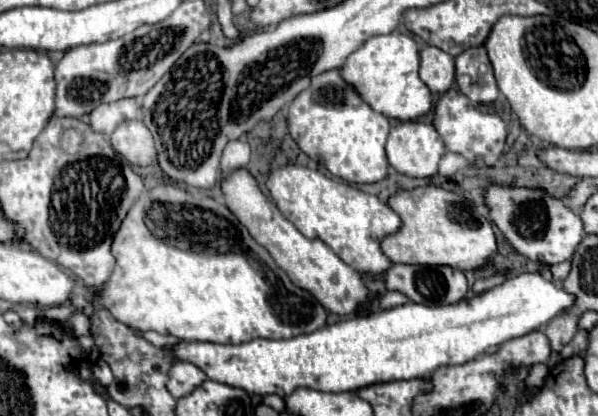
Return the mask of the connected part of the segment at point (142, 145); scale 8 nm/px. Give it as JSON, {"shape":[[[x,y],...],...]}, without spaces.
{"shape":[[[141,121],[121,123],[109,137],[113,149],[123,155],[131,165],[155,163],[155,143],[149,129]]]}

